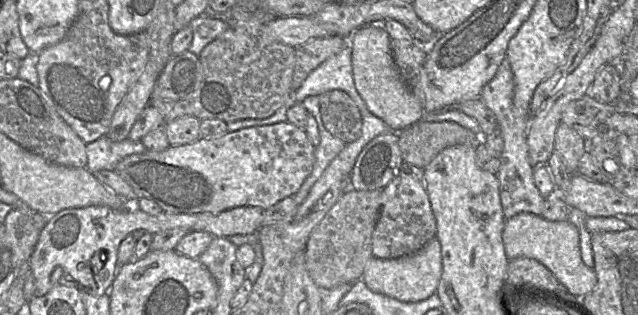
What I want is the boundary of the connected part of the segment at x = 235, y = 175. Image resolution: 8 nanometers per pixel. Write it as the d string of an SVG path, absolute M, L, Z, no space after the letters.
M289 122L273 125L254 126L227 132L222 136L203 139L180 146L170 146L161 152L145 151L123 158L115 172L135 192L136 198L154 201L169 214L218 214L236 207L253 206L263 210L282 199L293 196L311 173L315 163L315 147L305 129Z

